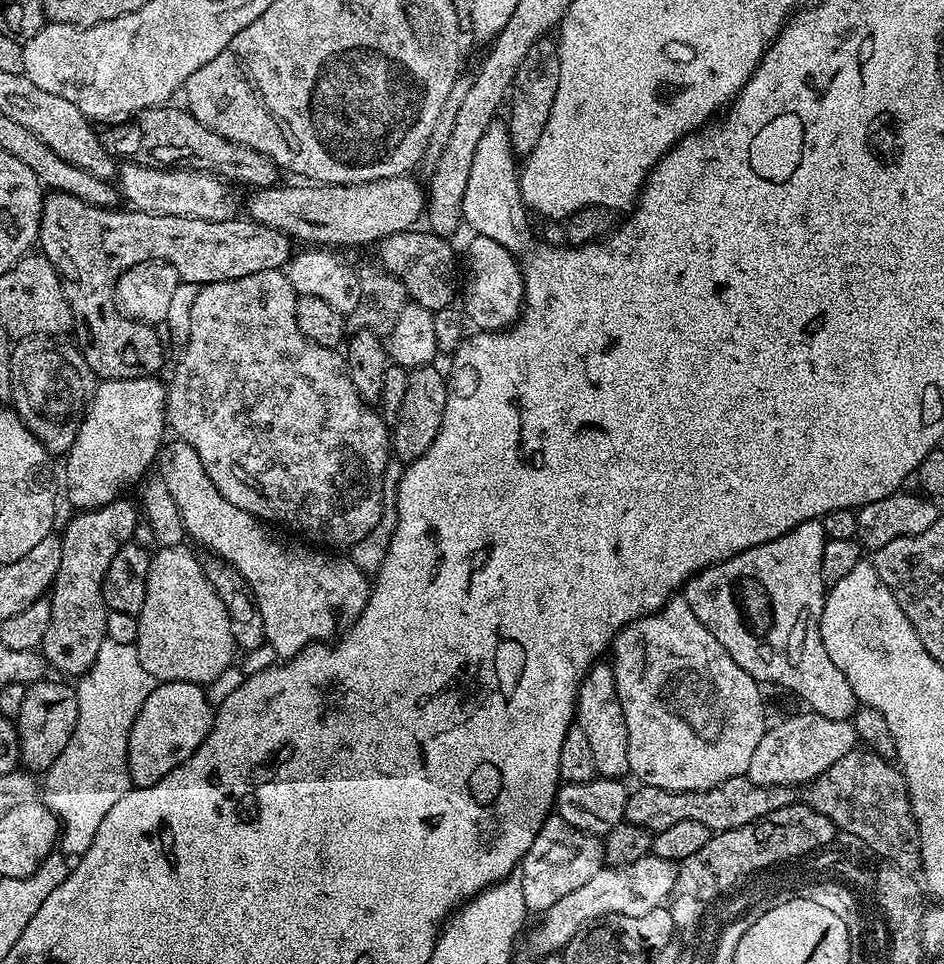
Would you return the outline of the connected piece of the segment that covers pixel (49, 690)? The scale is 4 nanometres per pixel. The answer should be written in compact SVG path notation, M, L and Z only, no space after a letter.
M45 678L27 685L22 706L14 717L16 733L20 739L20 764L33 774L43 773L56 761L58 754L66 750L66 742L70 742L70 734L74 734L78 718L75 687L63 679L52 679L56 680Z

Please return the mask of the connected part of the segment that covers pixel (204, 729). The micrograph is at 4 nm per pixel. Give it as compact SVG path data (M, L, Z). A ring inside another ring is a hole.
M190 682L157 683L156 689L142 702L142 710L134 718L134 726L128 739L128 773L137 788L154 786L170 770L182 766L198 746L210 734L214 704L208 701L203 687Z

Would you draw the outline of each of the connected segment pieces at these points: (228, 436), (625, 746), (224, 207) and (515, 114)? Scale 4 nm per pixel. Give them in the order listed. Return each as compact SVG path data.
M262 270L258 274L246 274L246 278L230 278L226 282L218 282L213 280L205 283L205 288L201 287L197 291L194 298L194 306L190 309L190 338L188 343L179 349L180 361L176 364L176 373L172 376L172 381L167 381L168 389L168 407L166 409L166 424L170 429L171 435L177 440L185 440L190 446L194 446L194 450L198 450L198 458L202 462L202 466L206 470L206 474L210 474L210 482L214 482L214 486L218 490L218 494L222 494L222 498L226 498L226 502L234 502L234 506L238 506L238 510L246 510L250 515L256 517L257 520L271 522L273 525L281 526L285 524L288 528L293 528L301 537L307 538L309 541L315 542L320 546L327 546L332 550L348 550L353 544L362 542L362 538L366 538L373 530L374 526L378 526L382 510L386 506L384 500L384 475L388 472L388 456L390 460L390 428L385 424L383 415L379 411L373 410L366 406L366 401L358 394L358 390L354 386L354 382L348 373L348 365L345 357L341 355L335 348L327 348L326 346L318 346L314 342L310 342L302 334L302 330L298 326L298 318L296 317L296 291L294 286L290 286L287 275L280 270Z
M597 662L584 675L576 695L575 727L586 734L594 753L594 766L605 780L620 780L629 775L630 738L626 734L626 714L622 714L622 702L618 702L618 690L614 682L611 663Z
M124 162L118 168L119 180L118 188L123 199L125 196L132 203L129 205L138 212L199 220L231 220L237 215L236 200L228 193L229 185L211 172L200 172L197 168L187 166L153 166Z
M545 38L534 42L526 58L522 58L522 66L518 66L518 74L514 74L514 82L510 93L512 113L506 116L509 140L512 151L520 158L527 158L538 146L538 138L542 138L542 130L546 130L546 122L550 118L550 110L554 106L554 98L558 94L558 78L560 77L560 46L555 39Z

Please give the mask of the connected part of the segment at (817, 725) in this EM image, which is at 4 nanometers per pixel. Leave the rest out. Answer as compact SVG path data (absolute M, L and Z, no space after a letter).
M800 710L797 716L788 716L762 734L762 742L750 757L747 777L758 786L782 786L795 789L796 784L811 785L838 758L854 751L858 744L856 727L851 720L831 720L811 710Z

